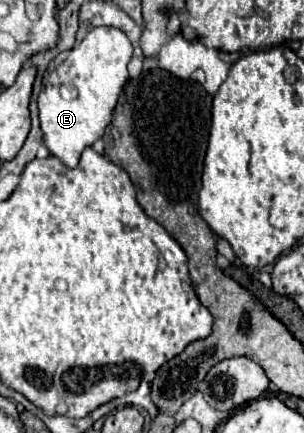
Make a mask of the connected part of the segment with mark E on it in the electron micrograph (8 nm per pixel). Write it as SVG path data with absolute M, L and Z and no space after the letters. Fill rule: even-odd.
M99 27L91 29L77 47L61 51L49 63L37 99L39 121L49 153L59 157L67 167L75 167L81 151L103 137L127 83L127 63L131 55L133 47L121 29Z

